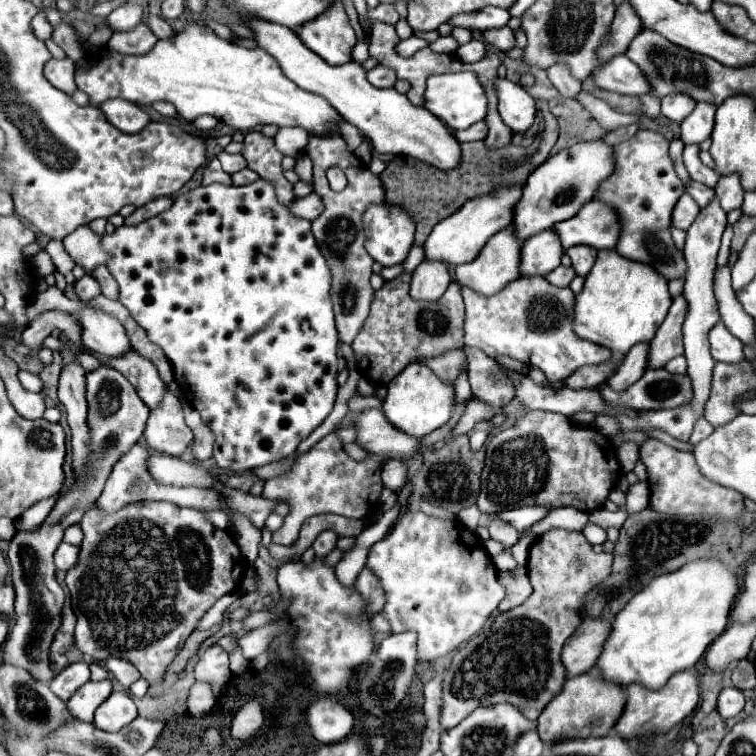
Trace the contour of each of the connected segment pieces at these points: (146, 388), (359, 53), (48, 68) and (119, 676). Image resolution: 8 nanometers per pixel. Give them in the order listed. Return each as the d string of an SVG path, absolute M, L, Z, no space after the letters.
M131 349L129 353L125 353L125 357L105 357L105 361L109 367L115 367L127 377L127 381L135 387L135 391L149 409L157 409L161 405L167 387L149 359L141 357L135 349Z
M365 37L365 41L361 41L361 43L357 43L355 47L353 47L353 51L351 51L351 59L353 61L357 61L357 63L363 63L367 57L369 57L369 47L367 47L367 39L369 37Z
M69 57L51 59L45 65L45 77L49 83L53 83L57 89L61 89L67 95L71 95L77 89L77 85L75 85L75 63Z
M107 659L107 661L105 661L105 669L107 669L109 673L113 673L113 677L115 677L123 687L129 687L133 681L139 679L137 669L133 669L133 665L129 665L127 661L121 661L121 659Z

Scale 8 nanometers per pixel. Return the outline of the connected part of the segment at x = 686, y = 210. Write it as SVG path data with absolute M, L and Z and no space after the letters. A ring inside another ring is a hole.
M687 193L677 201L675 209L673 209L673 215L671 215L671 225L677 227L677 229L683 229L687 231L691 227L691 223L695 221L699 213L699 205L693 201L693 197L689 197Z

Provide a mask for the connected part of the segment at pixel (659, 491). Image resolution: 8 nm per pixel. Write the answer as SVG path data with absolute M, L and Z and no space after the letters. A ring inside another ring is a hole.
M649 439L647 443L641 445L641 449L635 442L626 441L617 451L619 462L625 473L634 469L639 453L649 473L651 509L657 509L659 513L669 513L669 515L713 515L713 517L723 517L727 521L743 513L743 507L745 507L743 495L703 477L699 473L699 467L695 465L693 453L677 451L657 439Z

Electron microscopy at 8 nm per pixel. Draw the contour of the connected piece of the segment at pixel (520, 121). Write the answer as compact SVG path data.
M497 79L497 97L499 97L499 115L503 123L513 133L525 133L535 119L535 101L533 97L517 83L509 79Z

